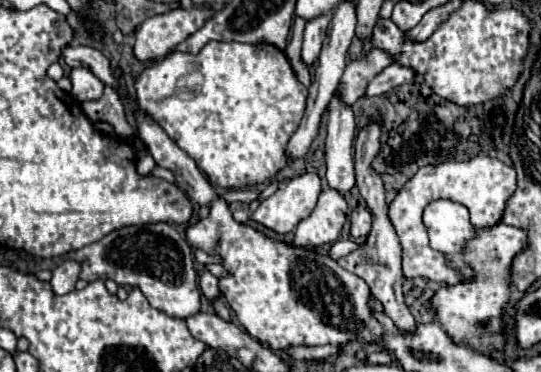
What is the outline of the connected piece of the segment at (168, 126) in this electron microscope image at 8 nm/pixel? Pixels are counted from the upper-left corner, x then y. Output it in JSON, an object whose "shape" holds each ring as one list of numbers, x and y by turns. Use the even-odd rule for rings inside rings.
{"shape":[[208,42,200,54,170,52,166,58,156,60,136,80,136,102,146,110,166,134,194,158,196,166,206,172,212,184,226,190,244,188,250,184,272,178,280,168,288,166,284,146,290,134,296,130,304,106,308,88,302,86,286,60,284,52,266,44,240,44,240,42],[190,74,200,74,200,82,188,84]]}

